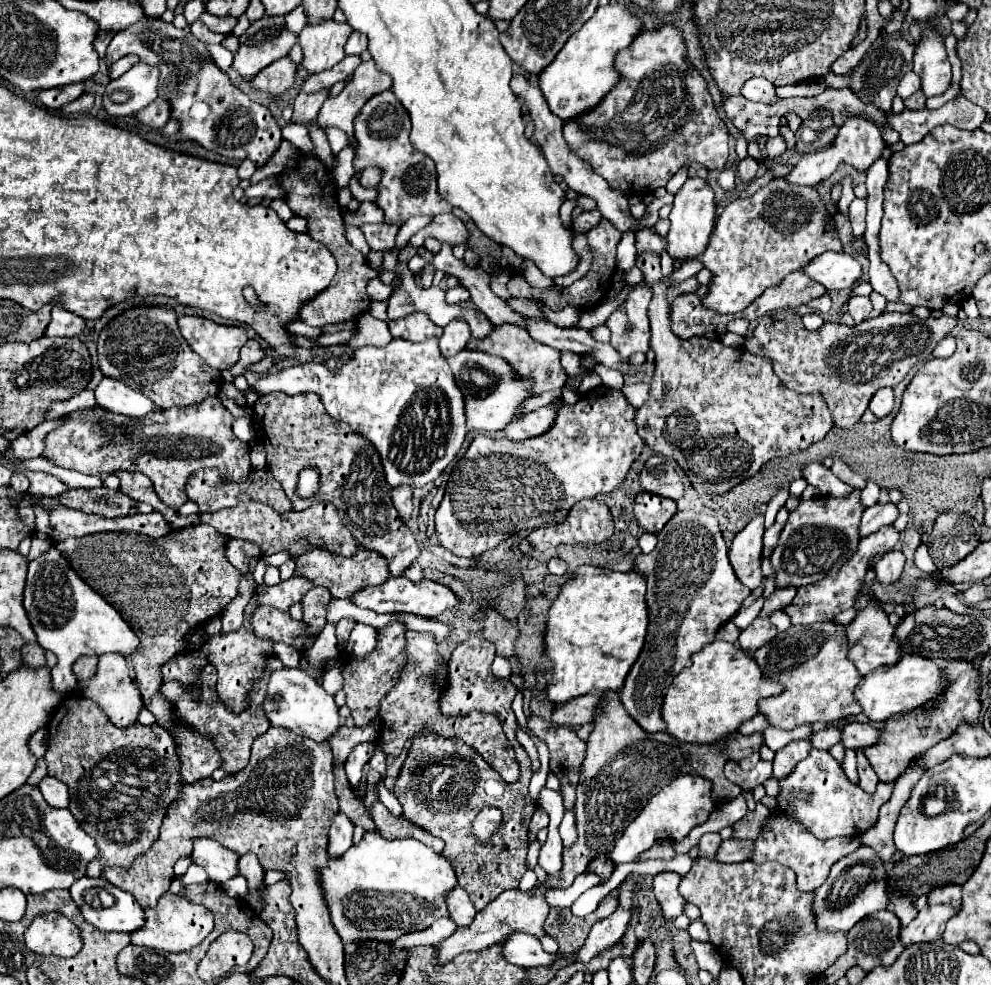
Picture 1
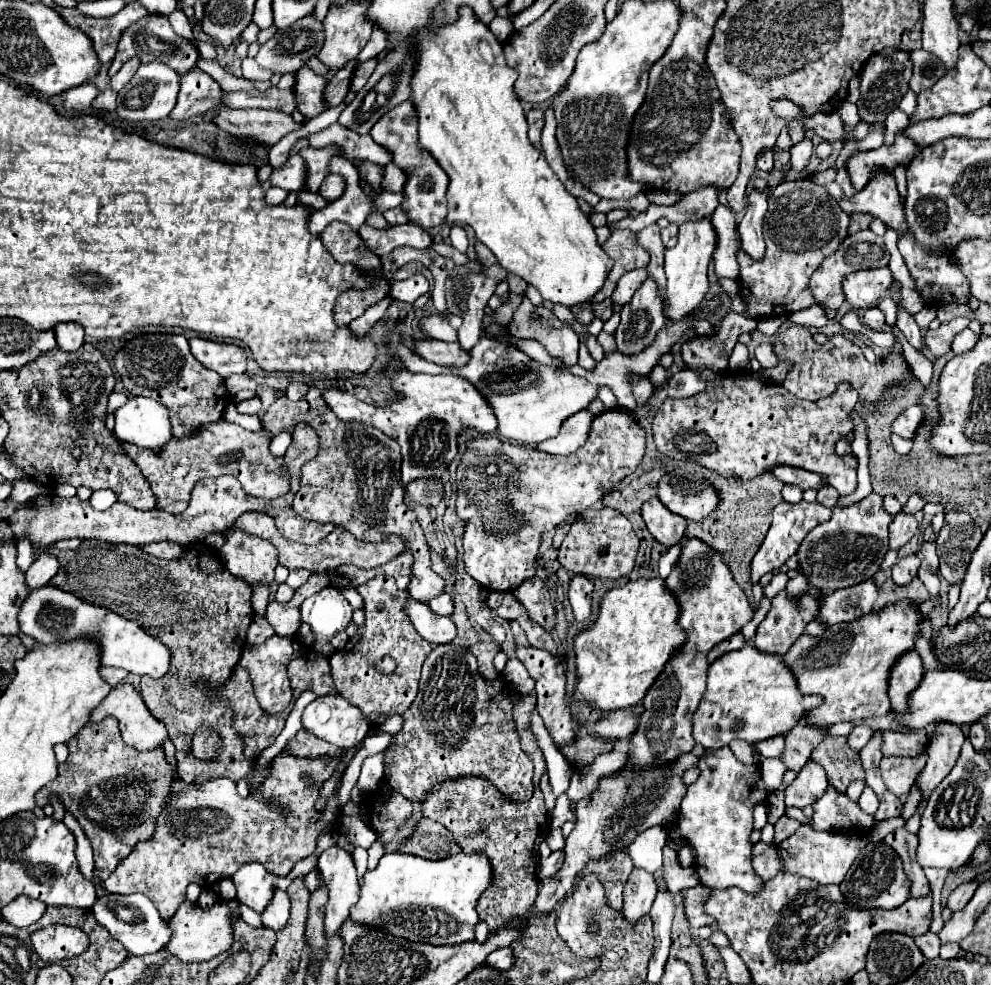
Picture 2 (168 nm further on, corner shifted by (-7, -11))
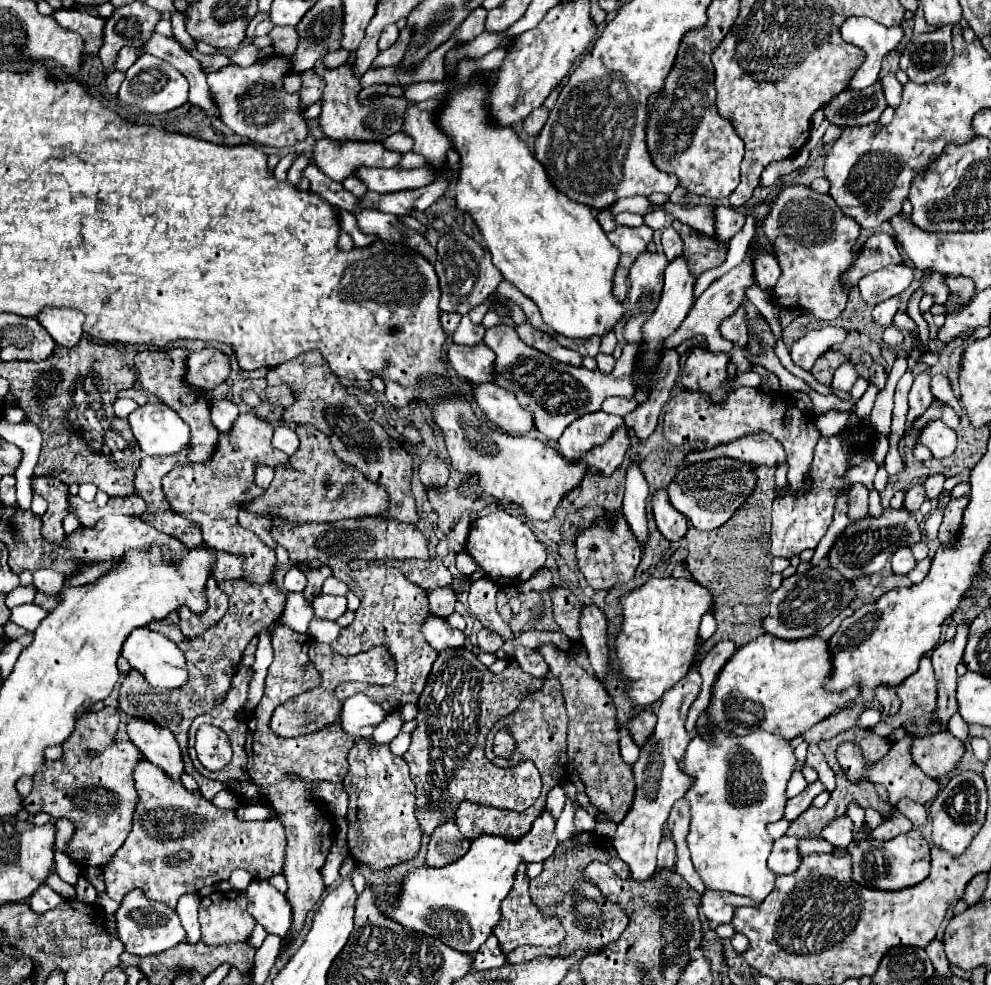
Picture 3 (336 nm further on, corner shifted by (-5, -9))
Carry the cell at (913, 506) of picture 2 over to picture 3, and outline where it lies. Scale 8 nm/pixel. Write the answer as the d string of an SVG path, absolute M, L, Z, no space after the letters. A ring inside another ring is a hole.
M936 474L936 476L930 476L930 478L924 482L924 488L926 488L928 500L938 498L938 494L940 494L942 488L944 488L944 480L946 480L944 474Z

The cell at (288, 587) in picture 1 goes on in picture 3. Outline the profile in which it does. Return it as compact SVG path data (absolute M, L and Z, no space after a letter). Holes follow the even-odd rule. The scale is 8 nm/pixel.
M310 560L310 562L302 564L302 572L304 572L306 578L308 578L308 586L306 586L306 590L304 590L304 596L306 596L308 600L314 600L314 596L318 596L318 594L322 592L324 580L326 580L328 576L332 576L332 570L330 570L324 562L320 562L320 560Z

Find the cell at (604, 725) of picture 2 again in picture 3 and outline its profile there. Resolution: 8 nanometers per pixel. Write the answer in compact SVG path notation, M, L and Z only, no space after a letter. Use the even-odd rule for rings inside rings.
M644 710L642 714L638 714L636 718L628 722L628 732L636 740L638 746L640 744L644 746L648 738L654 734L654 726L656 726L656 714L652 710Z

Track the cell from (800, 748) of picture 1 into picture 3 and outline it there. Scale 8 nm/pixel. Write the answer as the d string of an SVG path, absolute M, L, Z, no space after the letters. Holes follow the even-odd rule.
M814 782L814 784L810 784L802 794L790 798L788 804L786 804L786 814L784 814L784 818L786 818L788 822L796 820L804 810L810 808L812 800L814 800L820 792L824 792L824 784L822 784L822 782Z

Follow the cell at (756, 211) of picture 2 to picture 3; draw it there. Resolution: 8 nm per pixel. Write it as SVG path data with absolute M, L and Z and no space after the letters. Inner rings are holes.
M768 254L756 256L756 280L758 280L758 286L768 296L774 290L778 276L780 276L780 268L778 268L778 260L774 256L768 256Z

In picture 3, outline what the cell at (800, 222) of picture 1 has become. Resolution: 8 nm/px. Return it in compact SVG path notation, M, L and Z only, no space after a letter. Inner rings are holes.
M788 186L774 200L774 208L768 214L768 220L764 220L764 232L768 232L768 240L776 244L776 254L782 270L780 280L772 292L774 304L792 310L808 310L820 320L834 320L848 302L848 288L840 282L840 276L854 262L854 244L860 236L860 226L840 212L830 194L818 194L806 186Z

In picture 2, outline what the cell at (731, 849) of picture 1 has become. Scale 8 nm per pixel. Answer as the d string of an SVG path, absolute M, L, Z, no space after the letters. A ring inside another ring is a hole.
M756 842L752 846L752 868L754 868L756 876L760 876L762 880L774 878L782 868L780 858L778 858L778 850L774 846L764 844L764 842Z

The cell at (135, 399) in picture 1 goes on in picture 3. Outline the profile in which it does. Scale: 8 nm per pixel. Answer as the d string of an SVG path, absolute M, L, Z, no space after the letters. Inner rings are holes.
M166 404L140 406L128 422L140 448L150 456L178 454L190 446L190 428Z

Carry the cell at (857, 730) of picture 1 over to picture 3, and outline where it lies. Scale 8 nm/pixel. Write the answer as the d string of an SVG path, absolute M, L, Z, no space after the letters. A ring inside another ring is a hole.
M936 732L916 736L912 744L912 756L916 764L932 778L948 776L962 760L966 746L950 732Z

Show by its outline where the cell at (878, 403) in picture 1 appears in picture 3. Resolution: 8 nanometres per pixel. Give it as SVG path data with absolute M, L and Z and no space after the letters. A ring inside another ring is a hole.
M940 420L930 422L922 430L922 436L920 436L920 442L932 450L934 458L946 458L946 456L950 456L956 450L956 440L958 440L956 432L950 430Z

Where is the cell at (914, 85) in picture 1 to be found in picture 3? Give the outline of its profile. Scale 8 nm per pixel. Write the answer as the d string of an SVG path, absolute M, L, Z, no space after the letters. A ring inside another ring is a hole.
M942 26L934 32L924 32L920 36L910 38L900 56L900 68L908 74L912 82L926 84L928 80L934 80L936 76L944 74L944 68L948 66L948 60L952 60L952 26Z

